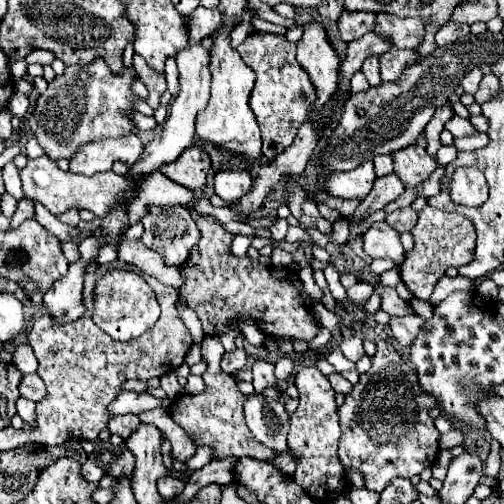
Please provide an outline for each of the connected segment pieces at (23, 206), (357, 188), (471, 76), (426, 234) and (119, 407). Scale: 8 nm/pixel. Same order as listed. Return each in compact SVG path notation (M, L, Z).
M22 198L22 200L18 202L18 208L16 208L14 216L12 216L10 226L16 228L16 226L20 226L24 220L28 220L28 218L34 218L34 200Z
M364 162L354 170L334 172L326 182L326 190L332 196L340 198L366 198L366 194L372 190L374 180L376 180L374 164Z
M476 68L476 70L470 70L464 78L462 78L462 88L464 88L464 92L470 92L470 94L474 94L476 90L478 90L478 84L480 84L480 80L484 78L484 72L480 70L480 68Z
M426 206L418 214L418 222L412 228L412 236L414 236L414 248L406 252L406 260L404 260L404 284L408 286L414 298L428 300L434 284L440 280L440 276L446 274L444 272L446 268L450 266L460 268L472 262L474 248L476 248L476 232L474 232L474 224L468 218L454 212L444 212Z
M120 392L118 398L114 398L108 406L108 416L120 416L120 414L140 414L144 410L152 410L152 408L166 408L170 404L170 400L158 400L150 394L136 394L136 392Z

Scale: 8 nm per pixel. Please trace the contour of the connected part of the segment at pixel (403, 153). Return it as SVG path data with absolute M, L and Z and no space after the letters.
M420 138L414 146L406 146L392 154L394 172L400 176L406 188L420 186L436 168L436 160L426 154L426 142Z

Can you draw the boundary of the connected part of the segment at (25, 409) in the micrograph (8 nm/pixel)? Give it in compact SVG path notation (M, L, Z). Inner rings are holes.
M18 398L16 400L16 410L18 410L18 414L20 414L20 418L24 420L24 422L28 422L28 424L34 424L34 402L32 400L28 400L28 398Z

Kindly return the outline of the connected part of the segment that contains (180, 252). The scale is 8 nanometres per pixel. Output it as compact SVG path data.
M152 206L148 216L144 216L142 224L142 242L148 248L160 252L168 264L184 264L188 260L188 254L192 254L192 248L200 240L200 230L196 222L182 206Z

